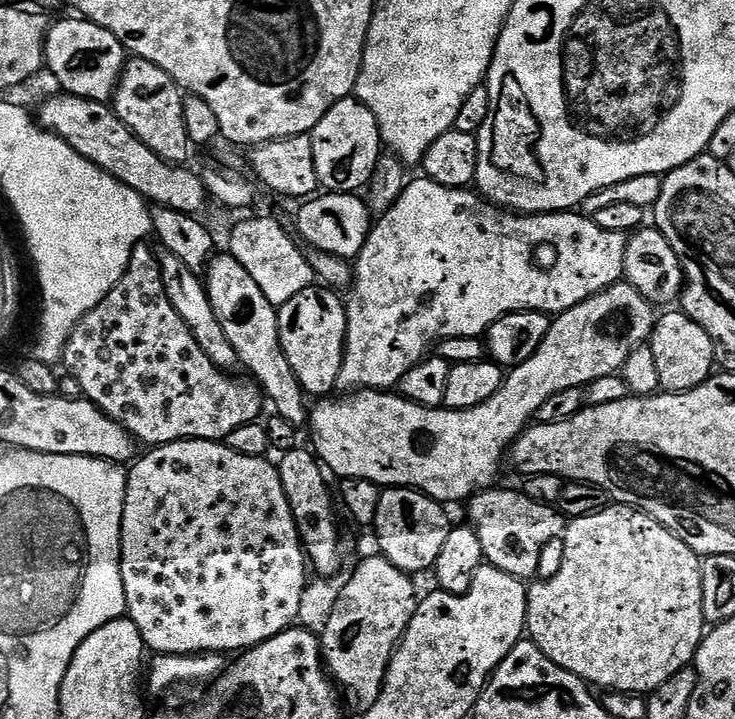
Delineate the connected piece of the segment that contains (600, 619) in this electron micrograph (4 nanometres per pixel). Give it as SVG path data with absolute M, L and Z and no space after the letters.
M613 503L601 512L579 516L576 520L568 520L562 545L564 553L560 556L560 565L556 573L549 580L541 584L533 583L528 588L528 622L526 625L527 635L535 642L536 647L546 654L558 666L562 666L570 674L587 682L589 685L602 688L611 692L624 692L635 694L650 694L666 678L674 678L678 670L689 667L696 659L696 652L700 648L700 642L706 635L706 621L704 607L702 606L702 560L696 555L682 538L675 536L666 526L662 526L654 518L650 518L645 512L636 508L629 508L627 504Z

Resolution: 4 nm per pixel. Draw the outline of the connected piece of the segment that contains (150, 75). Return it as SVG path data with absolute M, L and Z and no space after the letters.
M132 58L124 65L124 72L116 84L114 93L114 111L116 117L154 154L158 154L173 166L180 166L190 151L186 122L182 122L182 106L184 96L179 84L166 74L154 62L146 62L139 58Z

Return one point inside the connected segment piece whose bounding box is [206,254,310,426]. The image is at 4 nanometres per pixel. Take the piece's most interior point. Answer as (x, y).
(247, 317)

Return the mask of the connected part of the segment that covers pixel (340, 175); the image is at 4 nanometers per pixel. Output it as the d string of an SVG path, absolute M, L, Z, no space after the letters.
M355 98L339 100L326 110L322 122L314 126L310 135L314 146L314 170L318 170L318 182L325 193L356 194L371 181L382 155L382 141L378 122L364 103Z

